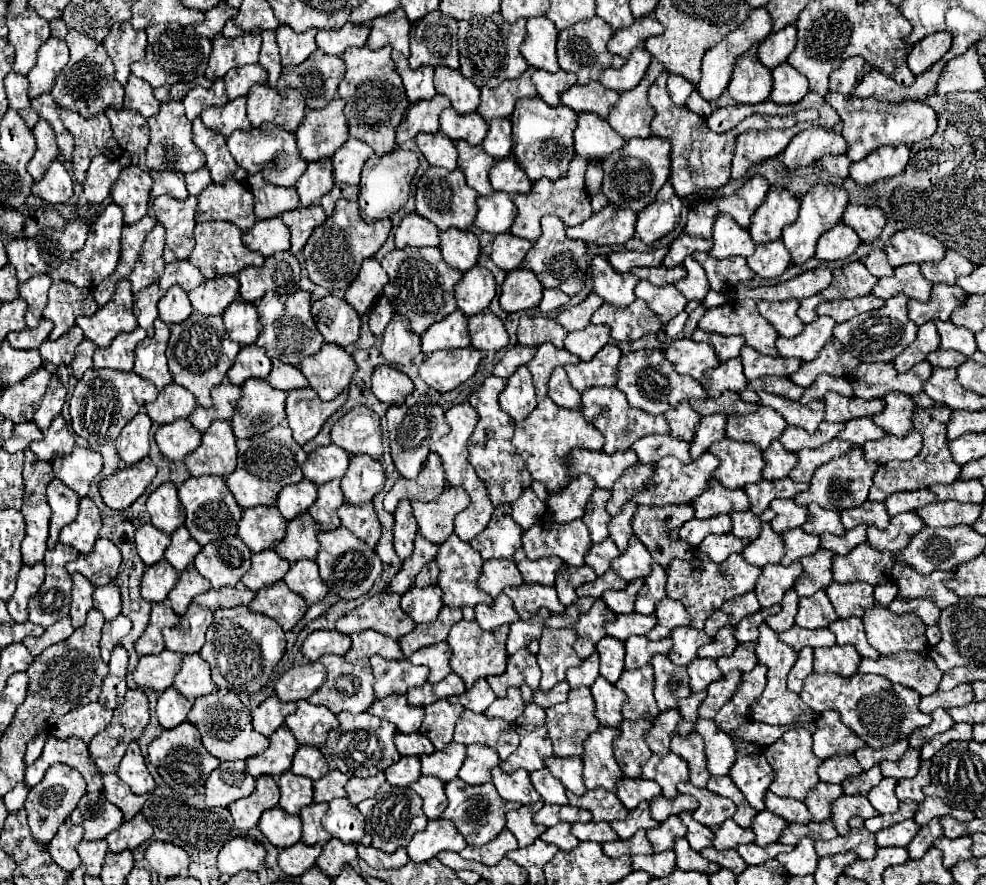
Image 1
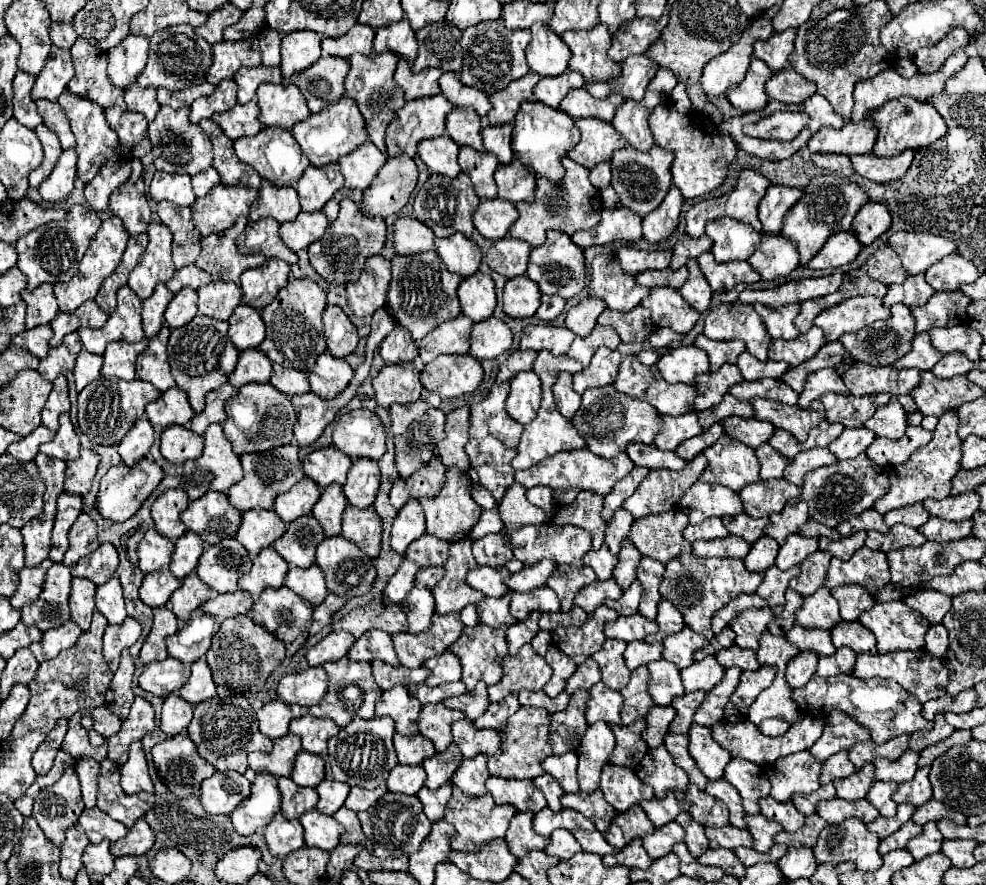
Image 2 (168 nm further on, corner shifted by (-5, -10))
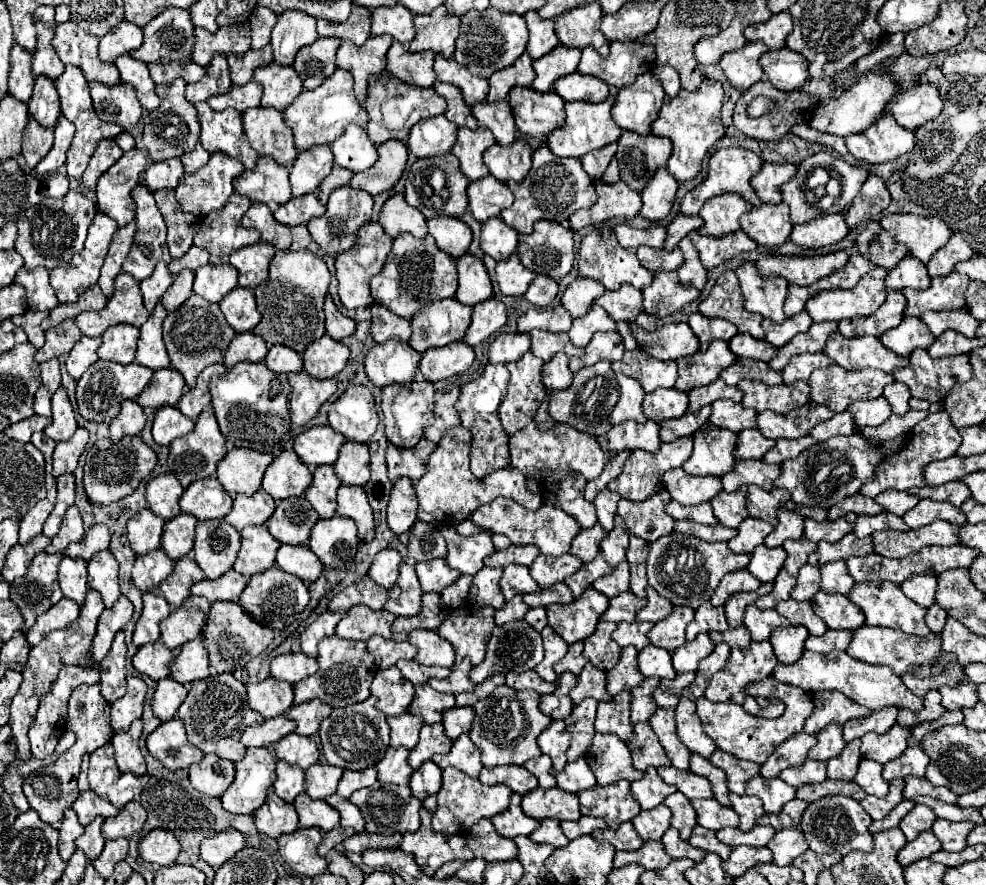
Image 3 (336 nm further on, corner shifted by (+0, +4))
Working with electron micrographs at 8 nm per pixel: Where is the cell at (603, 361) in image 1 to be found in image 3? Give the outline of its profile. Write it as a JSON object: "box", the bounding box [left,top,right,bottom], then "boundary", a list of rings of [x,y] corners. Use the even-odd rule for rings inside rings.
{"box":[569,332,625,372],"boundary":[[[599,332],[593,336],[593,340],[585,348],[585,356],[581,358],[569,358],[569,368],[573,372],[579,372],[585,366],[597,364],[599,360],[621,360],[625,352],[623,338],[619,332]]]}

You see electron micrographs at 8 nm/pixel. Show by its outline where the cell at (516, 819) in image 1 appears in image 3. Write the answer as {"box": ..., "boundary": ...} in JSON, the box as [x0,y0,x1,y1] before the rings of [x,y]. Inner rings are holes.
{"box":[491,794,539,838],"boundary":[[[515,794],[511,798],[511,804],[505,812],[497,814],[491,818],[493,826],[497,828],[497,832],[505,838],[515,838],[515,836],[529,836],[537,826],[539,826],[539,820],[533,820],[531,816],[527,816],[523,810],[521,810],[521,796]]]}

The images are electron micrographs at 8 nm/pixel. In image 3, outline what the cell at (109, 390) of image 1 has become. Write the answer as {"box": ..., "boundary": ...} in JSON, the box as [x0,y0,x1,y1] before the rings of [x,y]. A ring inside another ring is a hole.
{"box":[77,360,153,422],"boundary":[[[97,360],[95,364],[89,366],[89,370],[79,378],[77,382],[77,404],[79,412],[85,420],[93,422],[109,422],[113,416],[117,416],[121,402],[127,398],[137,398],[137,392],[149,384],[153,370],[139,366],[139,364],[117,364],[117,362],[107,362],[107,360]]]}

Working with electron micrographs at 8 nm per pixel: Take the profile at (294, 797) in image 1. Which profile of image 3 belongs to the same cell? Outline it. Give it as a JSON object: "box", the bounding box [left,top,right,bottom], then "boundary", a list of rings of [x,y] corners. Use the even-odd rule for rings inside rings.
{"box":[273,760,305,804],"boundary":[[[279,760],[277,762],[277,778],[273,782],[275,794],[291,804],[299,794],[305,792],[305,782],[303,782],[305,778],[303,776],[305,776],[305,772],[301,768]]]}

